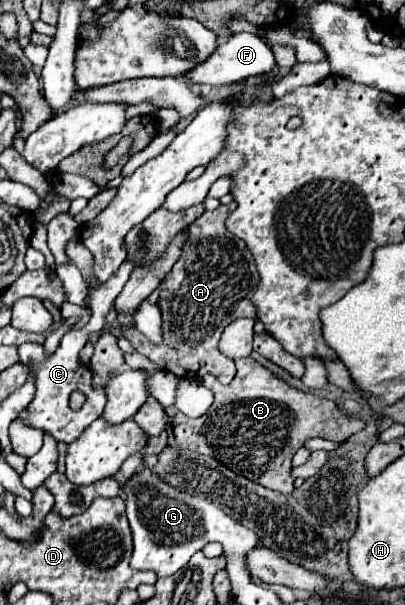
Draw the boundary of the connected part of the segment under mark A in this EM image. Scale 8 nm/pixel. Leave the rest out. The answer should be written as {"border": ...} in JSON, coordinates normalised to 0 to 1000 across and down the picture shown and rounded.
{"border":[[[580,334],[541,340],[526,350],[501,350],[501,357],[467,370],[452,420],[412,453],[402,489],[393,489],[393,509],[402,519],[402,569],[368,569],[368,562],[323,539],[319,522],[289,526],[309,559],[343,585],[447,625],[501,625],[521,615],[546,631],[570,628],[580,621],[580,602],[541,582],[541,559],[556,539],[565,539],[580,526],[630,522],[625,483],[640,473],[640,450],[625,420],[605,410],[600,397],[570,390],[556,377],[556,364],[575,347]]]}

